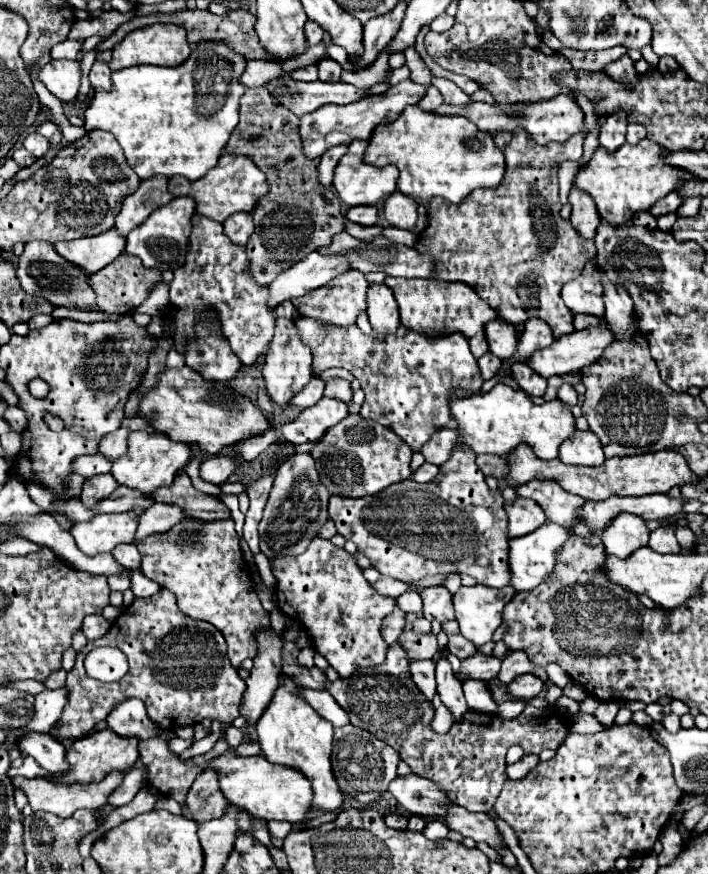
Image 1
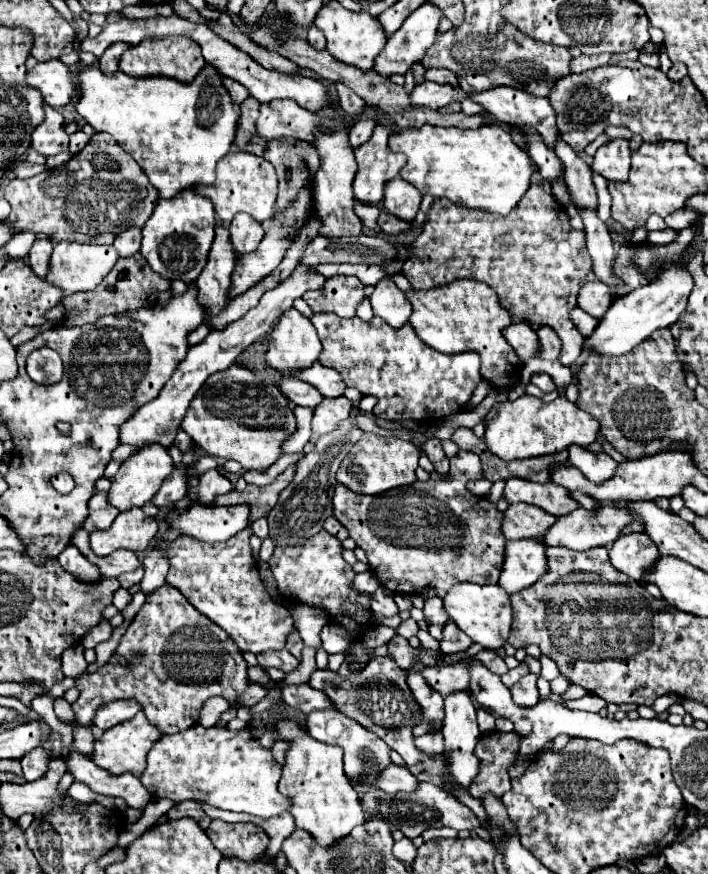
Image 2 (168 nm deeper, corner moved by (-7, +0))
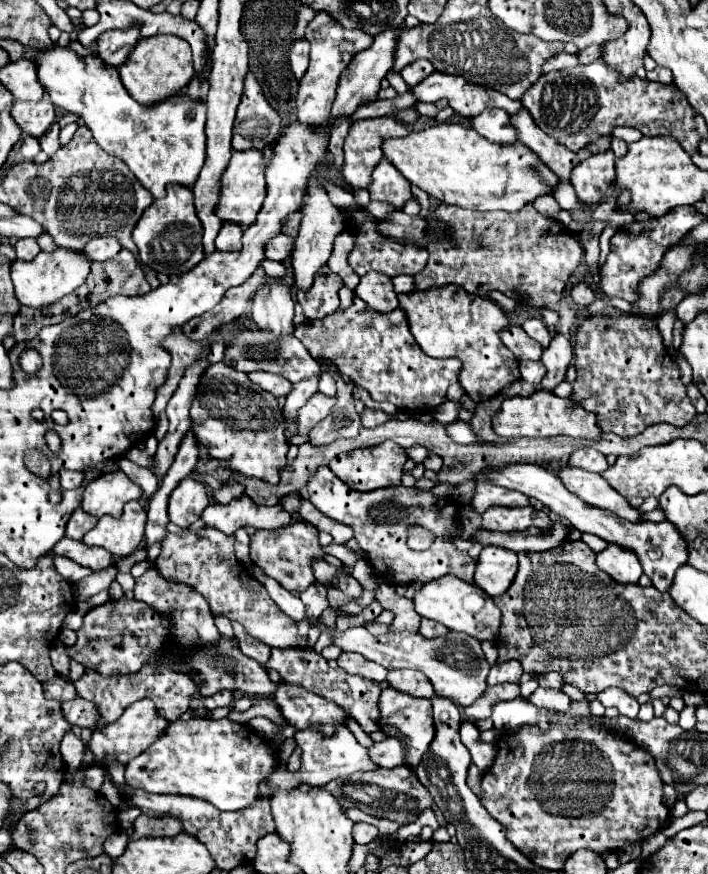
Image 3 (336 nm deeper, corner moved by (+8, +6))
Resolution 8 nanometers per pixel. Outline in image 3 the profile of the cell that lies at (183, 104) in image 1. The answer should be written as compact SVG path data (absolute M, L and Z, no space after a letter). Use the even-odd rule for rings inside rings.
M53 45L39 49L35 51L35 63L39 71L39 83L49 93L49 99L69 113L79 113L85 125L91 129L97 145L109 155L125 161L131 173L155 199L161 199L165 195L165 187L169 183L191 187L197 181L197 175L205 163L205 103L201 99L191 101L185 95L175 95L159 105L143 107L123 87L117 67L103 63L103 59L99 59L97 55L81 57L71 47Z

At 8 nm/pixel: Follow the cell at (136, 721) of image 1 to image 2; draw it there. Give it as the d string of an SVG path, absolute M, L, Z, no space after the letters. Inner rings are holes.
M132 699L112 701L112 703L104 705L104 709L100 709L100 713L96 715L96 727L106 731L112 725L118 725L118 723L124 723L124 721L132 719L140 711L142 711L142 707L140 707L138 701L132 701Z

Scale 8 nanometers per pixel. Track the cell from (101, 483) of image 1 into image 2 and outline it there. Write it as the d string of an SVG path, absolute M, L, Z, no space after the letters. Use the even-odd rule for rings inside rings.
M98 491L90 501L88 501L88 517L84 521L84 529L88 529L88 533L96 531L96 529L108 529L112 525L112 521L116 519L116 515L120 513L114 505L108 503L108 493Z

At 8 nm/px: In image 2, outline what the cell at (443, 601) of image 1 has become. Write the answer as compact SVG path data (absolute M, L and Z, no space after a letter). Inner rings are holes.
M430 597L424 605L424 617L428 621L428 633L440 641L442 639L442 629L446 625L446 621L450 619L448 613L444 611L444 601L440 597Z

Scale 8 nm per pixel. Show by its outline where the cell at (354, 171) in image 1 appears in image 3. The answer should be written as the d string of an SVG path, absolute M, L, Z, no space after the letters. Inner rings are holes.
M379 117L379 119L359 119L353 121L349 127L349 133L345 137L343 153L345 153L345 165L341 175L351 187L367 187L371 183L371 171L383 157L383 141L391 137L407 137L409 129L397 121L395 117Z

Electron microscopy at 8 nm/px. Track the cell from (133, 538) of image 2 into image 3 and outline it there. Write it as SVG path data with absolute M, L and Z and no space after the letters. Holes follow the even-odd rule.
M129 501L119 519L109 515L101 517L83 541L87 545L107 549L113 557L129 557L143 541L145 521L147 515L143 505L139 501Z

